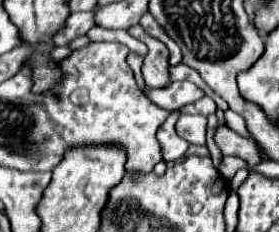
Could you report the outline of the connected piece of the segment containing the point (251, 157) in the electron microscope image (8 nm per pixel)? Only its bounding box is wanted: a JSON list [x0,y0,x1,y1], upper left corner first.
[213,125,259,167]

